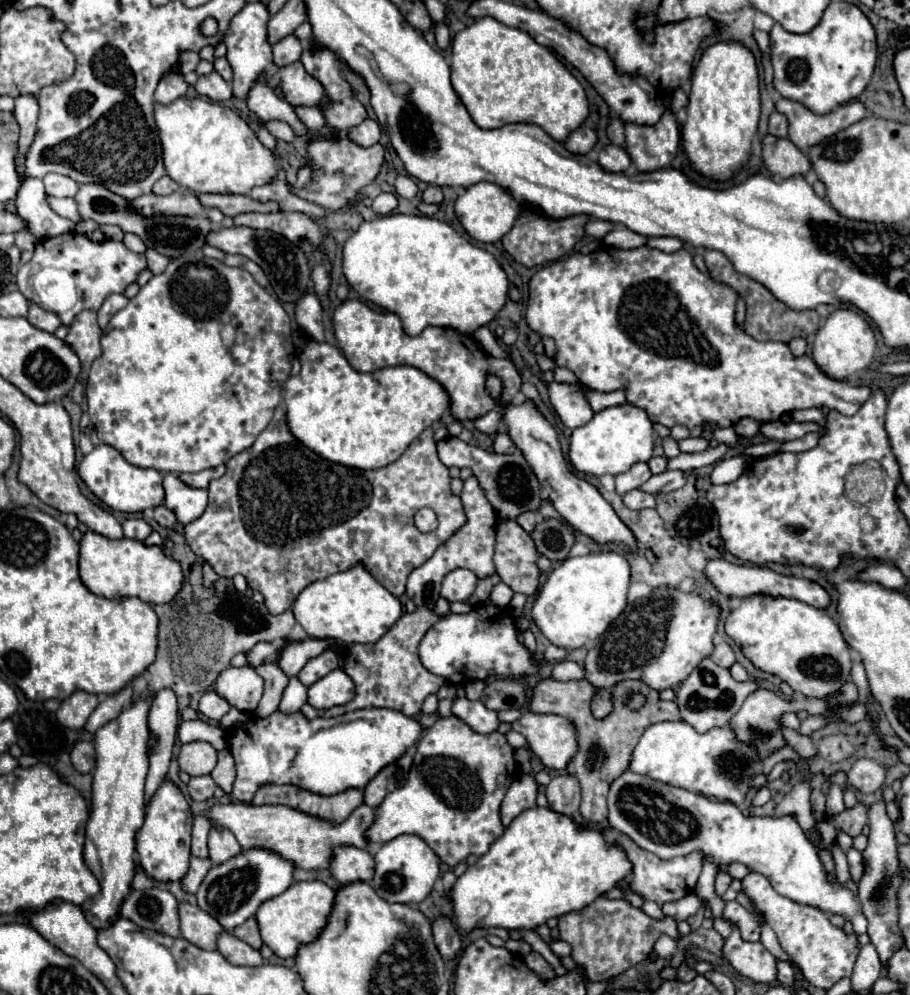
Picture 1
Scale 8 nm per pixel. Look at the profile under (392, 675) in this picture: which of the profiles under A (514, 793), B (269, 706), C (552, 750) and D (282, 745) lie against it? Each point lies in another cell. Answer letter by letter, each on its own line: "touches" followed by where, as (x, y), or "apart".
A: apart
B: touches (282, 695)
C: apart
D: touches (346, 713)

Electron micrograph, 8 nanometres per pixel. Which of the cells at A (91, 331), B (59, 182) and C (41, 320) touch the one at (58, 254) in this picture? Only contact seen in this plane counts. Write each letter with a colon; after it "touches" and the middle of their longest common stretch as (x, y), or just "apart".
A: touches (82, 311)
B: apart
C: touches (48, 310)

